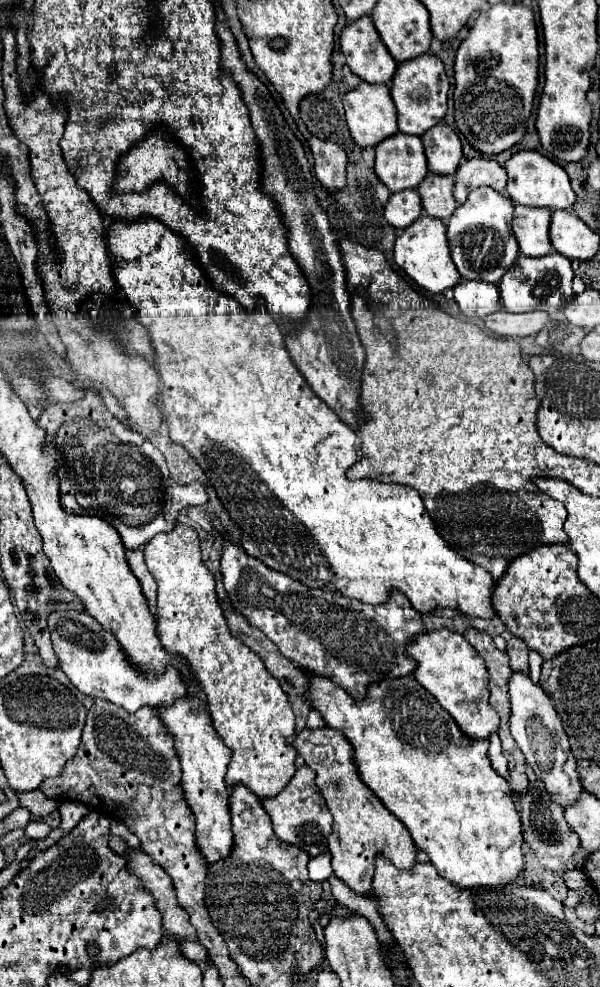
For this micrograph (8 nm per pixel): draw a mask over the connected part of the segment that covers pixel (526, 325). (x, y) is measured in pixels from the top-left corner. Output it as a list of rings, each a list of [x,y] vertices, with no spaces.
[[[494,312],[484,318],[484,324],[488,330],[492,330],[496,336],[506,338],[526,338],[536,336],[540,328],[544,328],[548,322],[546,312],[526,312],[526,314],[512,314],[512,312]]]

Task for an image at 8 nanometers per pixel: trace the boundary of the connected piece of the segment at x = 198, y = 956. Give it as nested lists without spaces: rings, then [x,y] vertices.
[[[188,942],[186,946],[184,944],[178,944],[182,956],[186,956],[190,962],[196,962],[196,964],[202,964],[204,960],[207,960],[207,950],[200,944],[200,942]]]

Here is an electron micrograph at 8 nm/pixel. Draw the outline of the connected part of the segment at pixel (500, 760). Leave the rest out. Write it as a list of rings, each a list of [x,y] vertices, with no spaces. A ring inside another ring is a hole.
[[[490,736],[488,758],[490,758],[490,762],[492,762],[492,768],[494,768],[504,780],[508,780],[508,762],[504,760],[502,746],[500,746],[500,738],[498,738],[498,736]]]

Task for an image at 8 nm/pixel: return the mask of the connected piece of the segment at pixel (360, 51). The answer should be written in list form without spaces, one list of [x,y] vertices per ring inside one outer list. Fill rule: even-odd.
[[[362,16],[342,30],[340,50],[358,78],[370,84],[390,84],[398,64],[388,56],[370,16]]]

